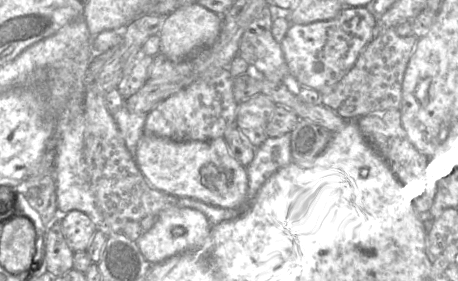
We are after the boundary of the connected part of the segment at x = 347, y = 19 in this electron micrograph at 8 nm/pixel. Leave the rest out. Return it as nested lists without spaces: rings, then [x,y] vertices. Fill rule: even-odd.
[[[345,6],[333,19],[291,24],[281,43],[291,75],[302,87],[314,89],[322,95],[331,93],[377,35],[376,20],[364,6]]]

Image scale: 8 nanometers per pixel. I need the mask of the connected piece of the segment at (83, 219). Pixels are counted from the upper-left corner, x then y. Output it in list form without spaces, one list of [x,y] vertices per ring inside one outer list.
[[[72,210],[60,214],[61,229],[69,248],[74,252],[86,251],[98,230],[92,220],[83,212]]]

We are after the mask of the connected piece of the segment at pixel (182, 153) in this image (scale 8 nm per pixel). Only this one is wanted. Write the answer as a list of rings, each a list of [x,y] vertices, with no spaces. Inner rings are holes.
[[[145,133],[138,143],[135,161],[147,182],[165,194],[197,199],[228,210],[245,210],[251,203],[249,173],[232,155],[224,138],[209,141],[175,141]]]

